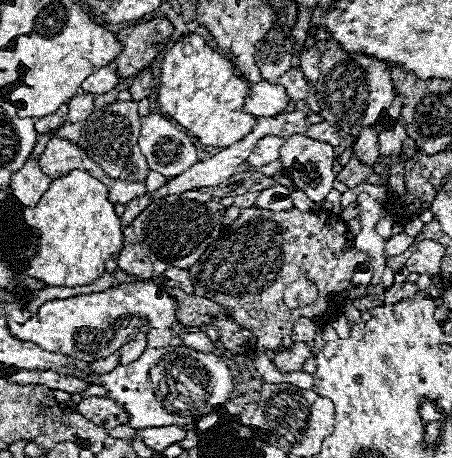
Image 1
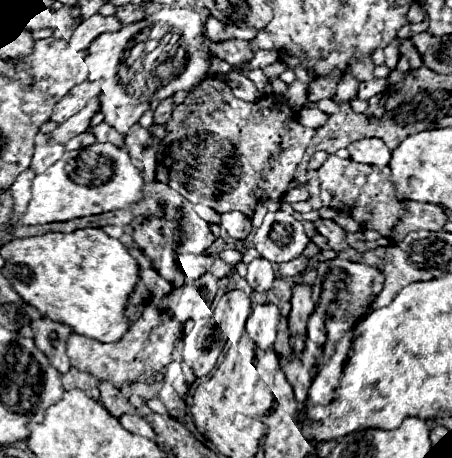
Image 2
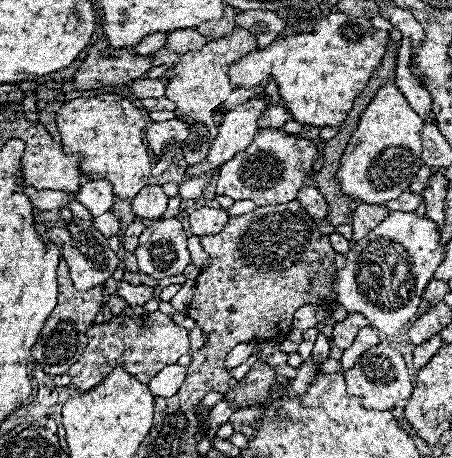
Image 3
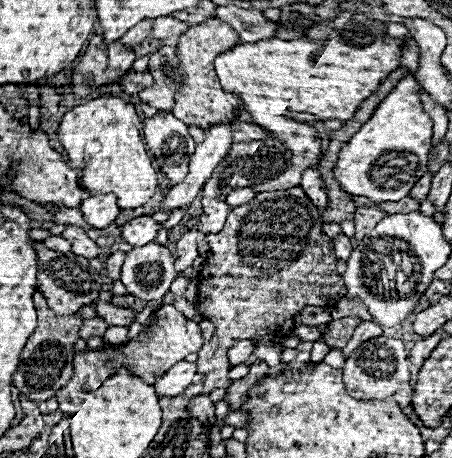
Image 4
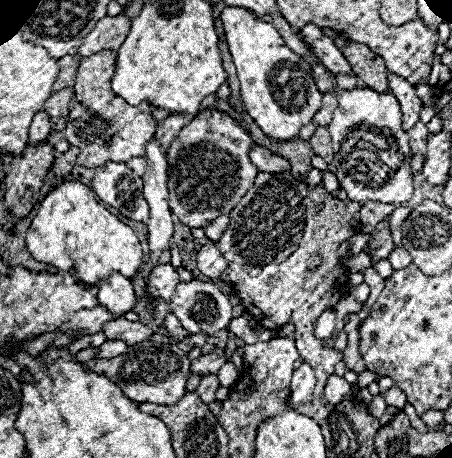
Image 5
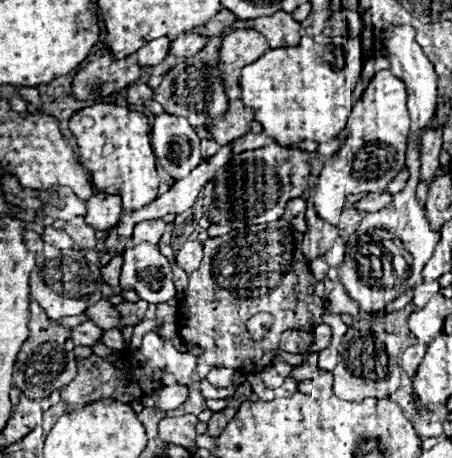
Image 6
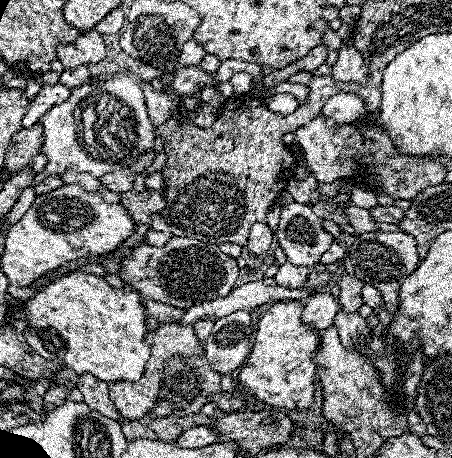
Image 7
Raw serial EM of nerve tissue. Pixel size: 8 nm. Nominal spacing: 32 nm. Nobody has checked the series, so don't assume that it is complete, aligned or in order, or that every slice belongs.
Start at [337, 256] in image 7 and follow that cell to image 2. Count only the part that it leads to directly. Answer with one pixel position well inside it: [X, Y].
[293, 266]

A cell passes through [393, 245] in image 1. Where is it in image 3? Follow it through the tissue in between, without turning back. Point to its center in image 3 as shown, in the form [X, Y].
[165, 384]

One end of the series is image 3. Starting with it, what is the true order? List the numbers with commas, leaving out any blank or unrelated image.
3, 2, 4, 5, 7, 6, 1

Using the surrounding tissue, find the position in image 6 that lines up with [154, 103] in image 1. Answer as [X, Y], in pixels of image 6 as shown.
[145, 114]

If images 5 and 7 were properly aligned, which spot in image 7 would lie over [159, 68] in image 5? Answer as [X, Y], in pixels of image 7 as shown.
[110, 336]

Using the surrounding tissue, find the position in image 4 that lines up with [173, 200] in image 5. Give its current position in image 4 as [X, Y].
[210, 181]

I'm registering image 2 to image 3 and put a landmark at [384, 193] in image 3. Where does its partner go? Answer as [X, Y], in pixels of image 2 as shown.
[112, 153]

